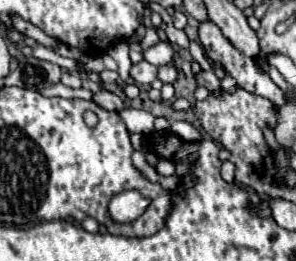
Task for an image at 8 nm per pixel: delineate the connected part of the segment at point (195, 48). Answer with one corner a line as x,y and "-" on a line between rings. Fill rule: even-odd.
190,41
189,52
193,60
198,62
204,71
211,69
209,61
205,58
205,51
200,43

